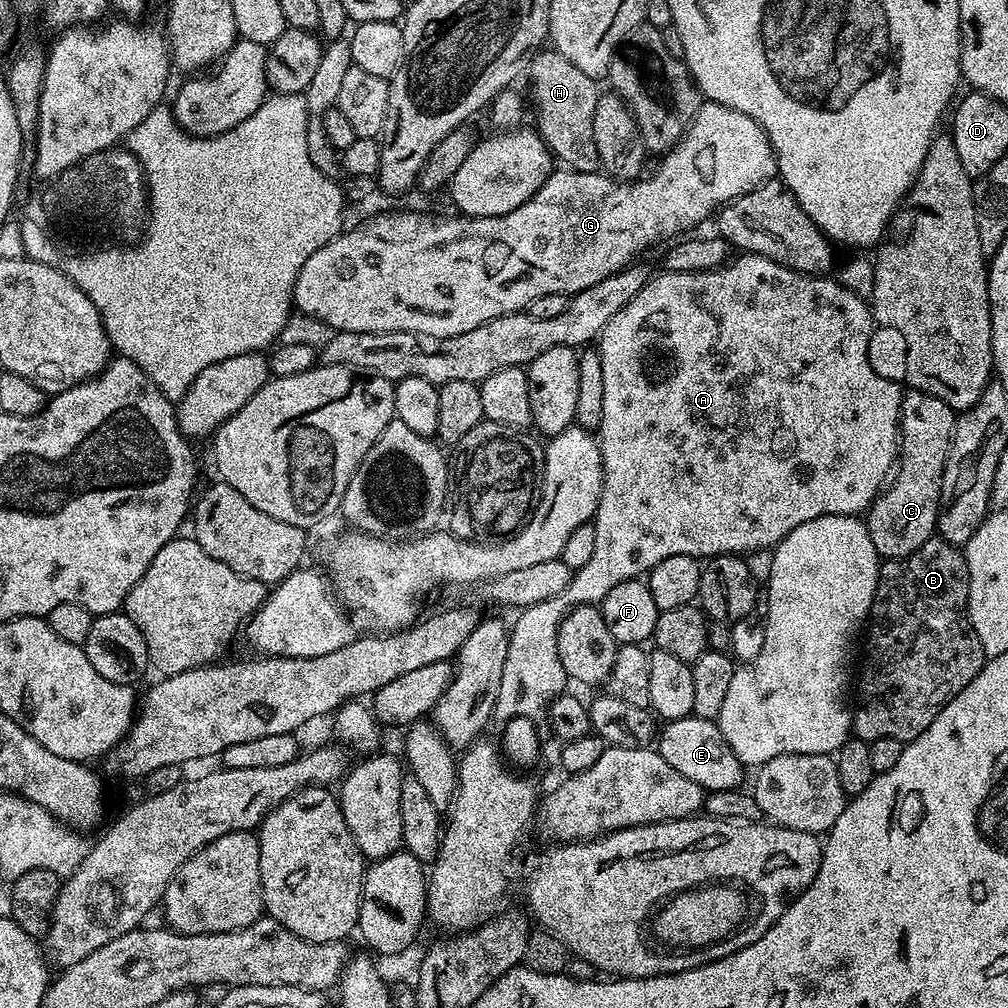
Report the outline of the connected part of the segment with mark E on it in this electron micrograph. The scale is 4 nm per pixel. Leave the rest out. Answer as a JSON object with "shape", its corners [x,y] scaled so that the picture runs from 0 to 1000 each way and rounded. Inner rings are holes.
{"shape":[[[686,709],[662,715],[653,726],[653,745],[669,764],[673,764],[673,768],[677,768],[677,772],[685,772],[685,776],[702,786],[735,781],[739,759],[728,748],[724,736],[720,736],[710,714]]]}

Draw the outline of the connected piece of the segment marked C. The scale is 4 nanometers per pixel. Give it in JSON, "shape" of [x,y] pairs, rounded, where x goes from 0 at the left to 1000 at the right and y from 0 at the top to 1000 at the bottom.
{"shape":[[[901,385],[898,388],[893,404],[891,459],[888,461],[883,479],[874,487],[859,509],[863,538],[867,538],[867,546],[877,556],[897,556],[903,550],[907,550],[911,542],[926,535],[929,528],[929,515],[933,509],[935,470],[944,441],[944,428],[948,422],[948,415],[949,410],[938,399],[935,399],[935,395],[927,395],[927,391],[919,391],[910,385]]]}

